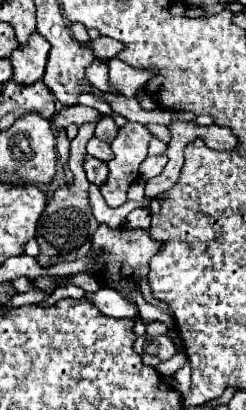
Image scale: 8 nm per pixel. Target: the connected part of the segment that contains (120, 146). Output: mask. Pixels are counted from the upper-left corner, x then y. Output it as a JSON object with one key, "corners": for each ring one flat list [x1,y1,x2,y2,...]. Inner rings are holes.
{"corners":[[128,122,120,128,118,136,112,140,114,158,108,164,108,178,100,186,102,196,106,198,108,206,116,208,126,202,128,186,140,176,138,166,148,156,148,140,150,132,140,126,138,122]]}

